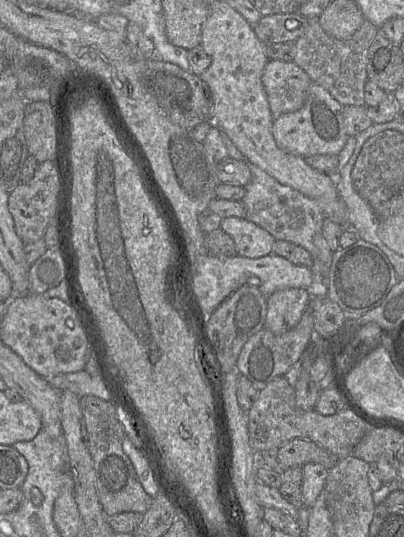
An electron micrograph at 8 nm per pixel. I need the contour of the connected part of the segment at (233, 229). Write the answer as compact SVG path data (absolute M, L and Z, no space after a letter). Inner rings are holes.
M241 217L221 219L220 228L234 240L237 254L260 258L272 253L275 238L259 225Z

